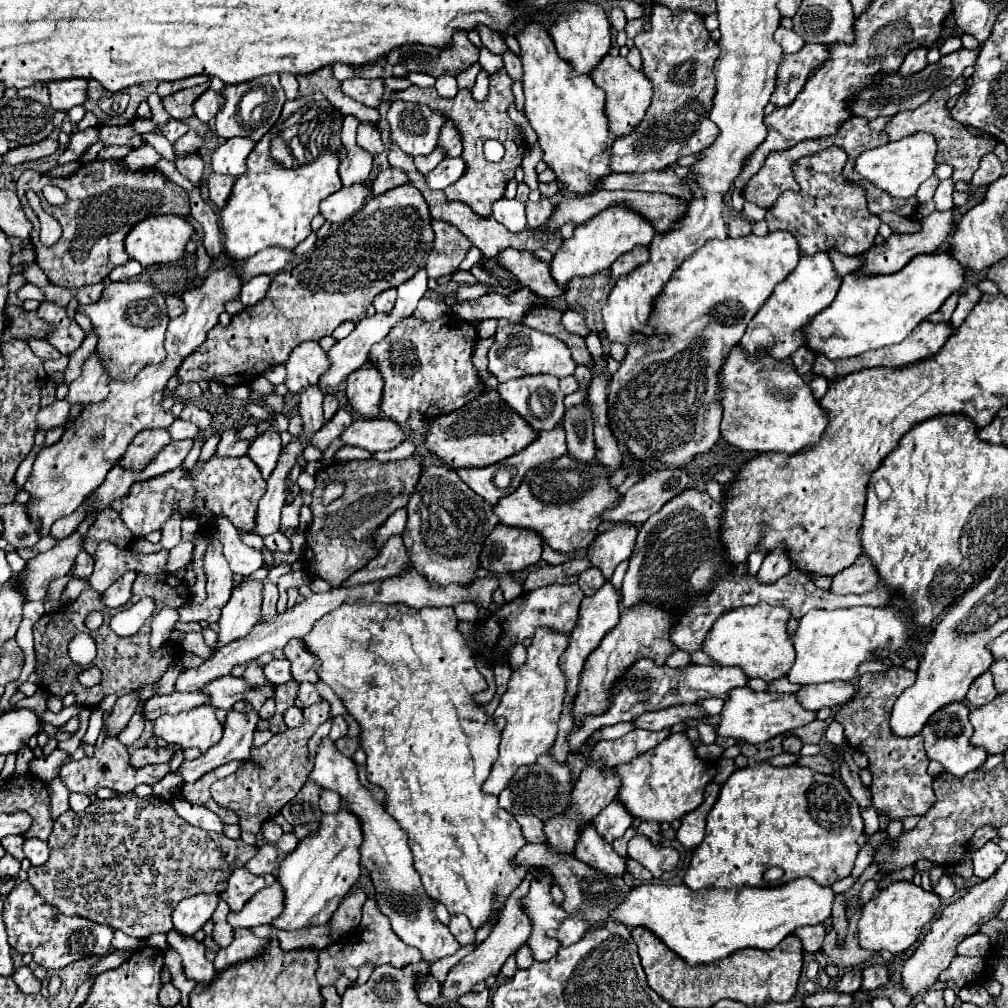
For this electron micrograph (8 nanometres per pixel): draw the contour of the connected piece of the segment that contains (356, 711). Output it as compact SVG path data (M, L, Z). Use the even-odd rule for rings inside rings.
M343 603L343 605L339 605L339 609L331 611L327 617L321 617L321 621L311 629L309 635L303 637L303 641L305 641L307 649L321 659L319 679L323 679L341 697L341 701L347 707L347 711L353 713L353 717L361 725L361 735L359 737L361 737L361 749L367 753L367 779L373 785L379 785L381 789L385 789L385 793L387 793L385 809L409 837L409 847L413 851L415 869L421 875L421 883L423 883L427 895L431 899L443 903L449 913L467 915L471 925L477 929L477 927L481 927L481 925L485 925L489 921L489 917L491 917L491 913L495 909L499 911L503 907L503 901L507 899L507 895L523 881L525 873L529 869L533 869L533 867L511 865L511 859L515 857L515 853L527 841L523 839L523 835L519 835L519 823L513 819L513 815L499 807L497 797L489 797L489 795L481 793L481 785L485 783L485 779L491 773L493 763L497 761L497 745L499 745L499 733L503 729L503 719L495 721L493 717L485 715L481 711L481 707L473 701L473 693L487 689L487 683L485 683L485 677L475 667L475 655L469 651L467 641L465 641L463 633L459 631L459 619L453 613L453 607L411 609L411 607L403 605L403 603L393 603L393 605L387 607L387 611L389 611L387 617L377 617L377 609L379 609L379 603L373 603L373 605ZM495 893L499 895L499 903L493 903L493 895Z

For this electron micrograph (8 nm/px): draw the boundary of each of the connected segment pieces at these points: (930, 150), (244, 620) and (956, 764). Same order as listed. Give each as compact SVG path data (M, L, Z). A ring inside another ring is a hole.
M917 133L907 139L899 139L895 143L887 143L883 147L861 153L855 161L855 173L859 173L871 185L887 191L891 197L907 199L913 197L919 185L933 175L933 169L937 165L935 153L937 153L935 139L929 133Z
M249 581L233 589L231 599L221 609L221 617L217 621L217 645L213 651L229 645L231 641L241 639L251 631L255 623L259 623L261 613L261 599L263 599L263 583Z
M951 703L947 707L943 707L941 711L933 713L921 731L921 735L925 739L927 757L939 761L943 765L943 769L955 777L963 777L965 773L975 771L987 757L987 753L983 753L983 749L969 745L969 737L971 737L973 729L971 729L967 715L969 715L969 707L965 703Z

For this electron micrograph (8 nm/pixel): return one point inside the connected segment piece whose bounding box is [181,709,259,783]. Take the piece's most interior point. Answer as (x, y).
(236, 744)

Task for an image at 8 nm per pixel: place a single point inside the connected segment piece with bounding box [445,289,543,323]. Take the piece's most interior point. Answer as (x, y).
(511, 307)

